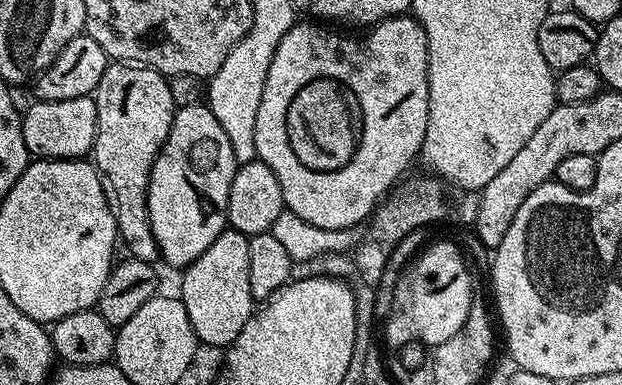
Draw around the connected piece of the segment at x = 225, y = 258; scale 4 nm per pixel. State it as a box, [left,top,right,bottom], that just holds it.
[178,227,254,347]

